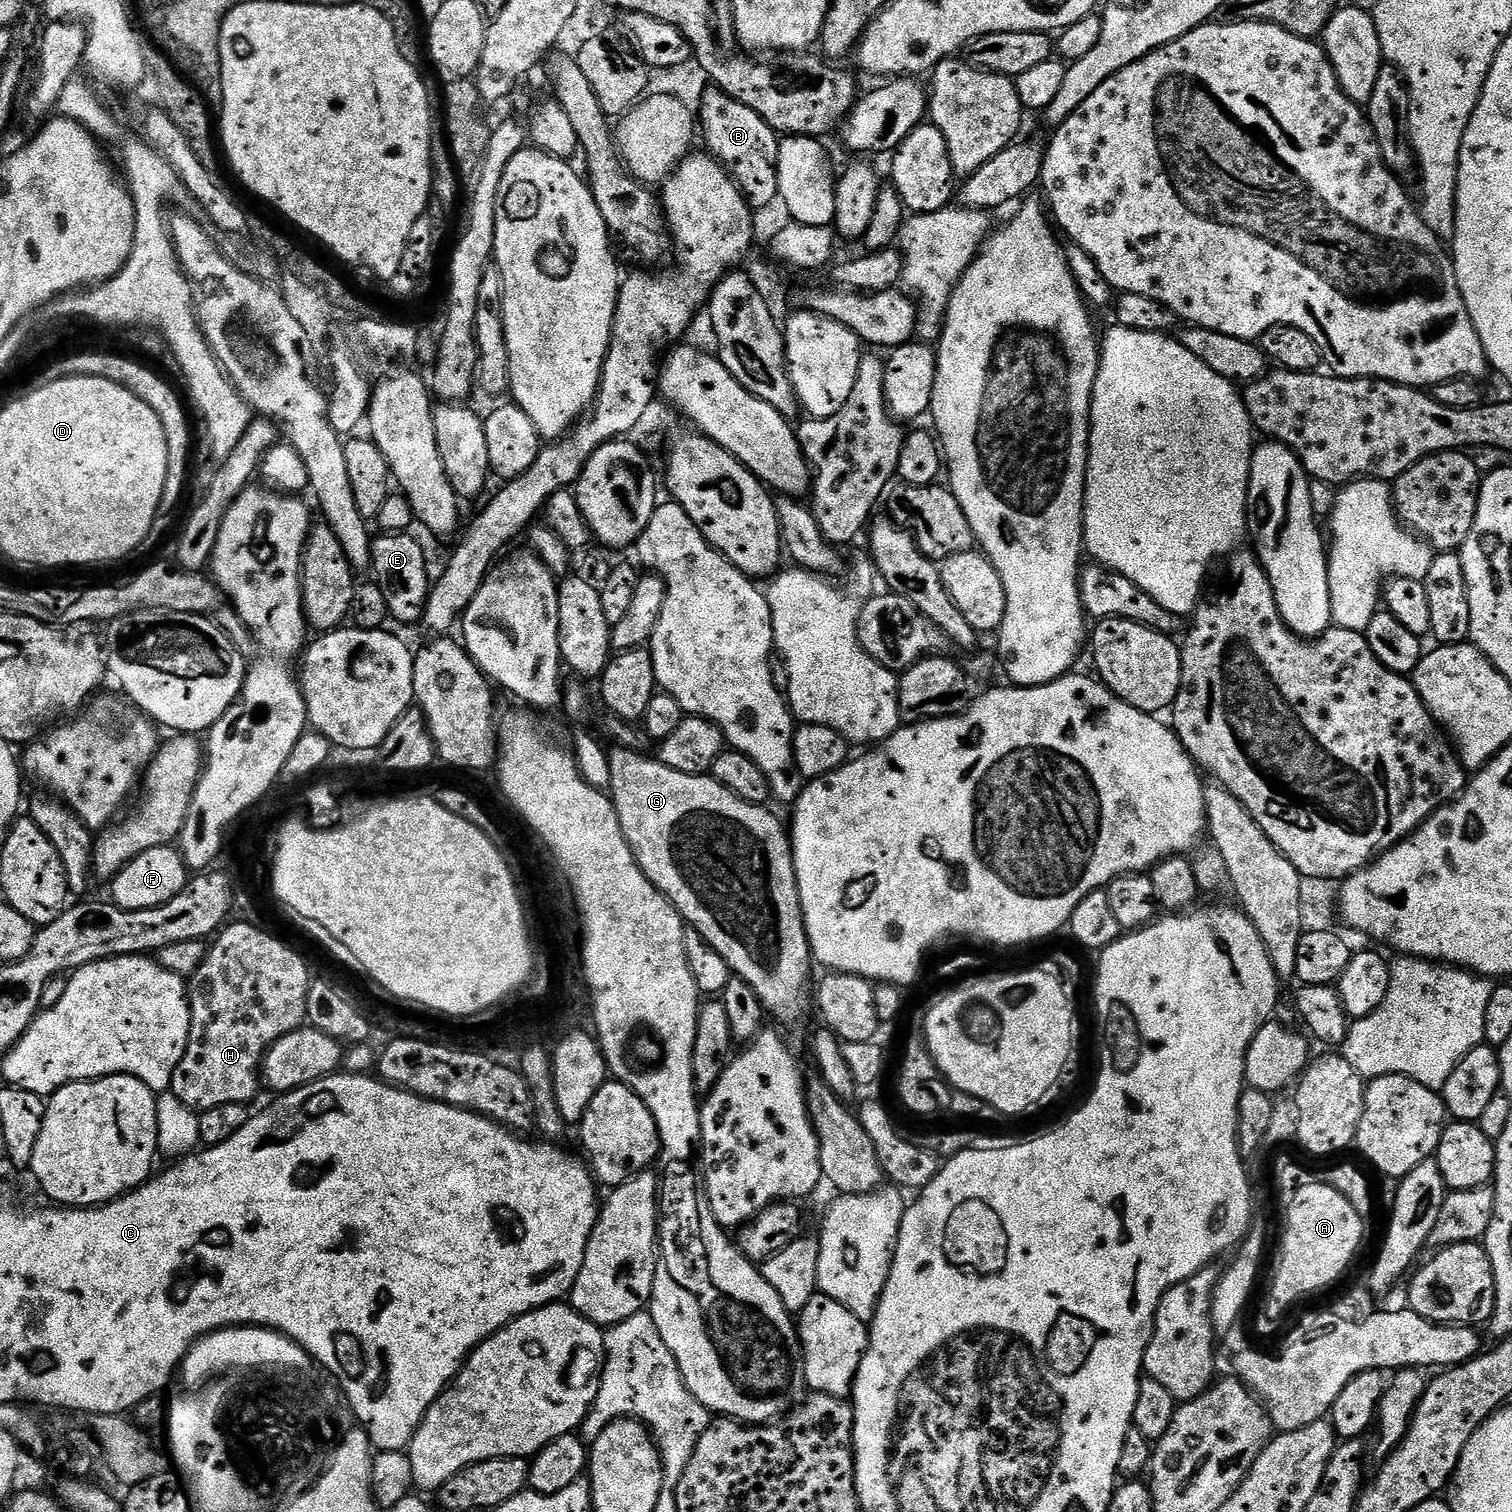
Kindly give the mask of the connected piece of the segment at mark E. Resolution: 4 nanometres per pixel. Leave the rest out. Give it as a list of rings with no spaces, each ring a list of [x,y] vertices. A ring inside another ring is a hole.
[[[385,532],[377,535],[372,542],[371,579],[386,597],[388,615],[400,624],[419,625],[424,618],[424,607],[430,591],[428,560],[424,548],[408,532]]]

